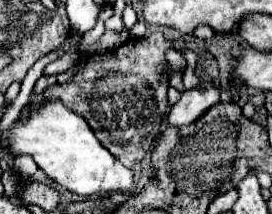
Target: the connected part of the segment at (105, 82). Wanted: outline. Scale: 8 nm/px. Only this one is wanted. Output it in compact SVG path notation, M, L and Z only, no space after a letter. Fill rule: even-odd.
M161 32L143 38L131 38L117 50L107 54L93 54L77 70L77 74L43 92L45 98L59 98L69 110L83 116L97 140L125 166L133 168L151 150L161 132L161 122L167 112L169 80L157 68L167 64L165 52L175 48L175 42Z

